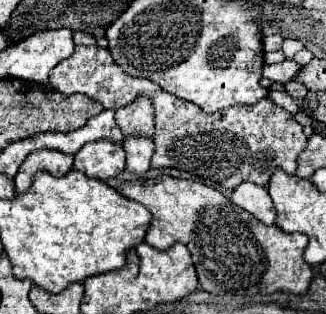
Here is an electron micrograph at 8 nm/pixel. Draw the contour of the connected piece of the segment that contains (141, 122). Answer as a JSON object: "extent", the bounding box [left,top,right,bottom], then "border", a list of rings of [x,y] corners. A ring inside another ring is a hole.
{"extent":[115,98,155,138],"border":[[[139,98],[133,104],[119,108],[115,112],[117,124],[123,132],[123,136],[147,136],[151,138],[155,132],[153,126],[153,106],[149,98]]]}

